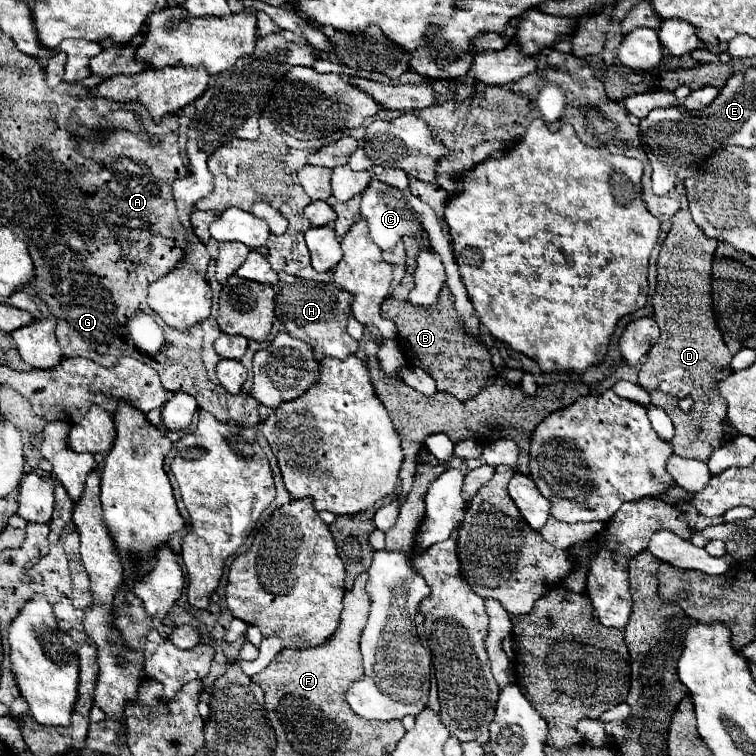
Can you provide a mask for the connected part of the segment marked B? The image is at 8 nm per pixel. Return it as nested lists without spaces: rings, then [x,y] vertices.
[[[407,242],[407,272],[401,278],[399,286],[391,290],[387,300],[381,306],[381,316],[397,324],[397,340],[405,354],[405,360],[411,368],[421,368],[433,376],[439,392],[449,392],[459,400],[473,398],[485,386],[493,384],[497,374],[493,370],[491,354],[487,346],[475,336],[467,334],[461,314],[455,310],[453,294],[447,286],[441,288],[441,296],[431,306],[415,306],[409,302],[409,292],[413,288],[413,270],[417,266],[417,248]]]

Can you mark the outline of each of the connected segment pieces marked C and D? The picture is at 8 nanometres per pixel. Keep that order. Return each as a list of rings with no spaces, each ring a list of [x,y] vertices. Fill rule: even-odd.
[[[371,178],[369,186],[363,192],[363,198],[361,198],[361,216],[369,222],[371,238],[373,238],[373,242],[377,242],[377,246],[381,250],[393,250],[395,244],[399,240],[403,240],[405,236],[411,236],[415,246],[423,246],[425,244],[425,240],[421,236],[423,226],[419,222],[419,218],[415,216],[415,212],[409,208],[407,198],[399,190],[387,186],[383,182],[379,182],[377,178]]]
[[[679,210],[673,216],[673,226],[663,242],[657,262],[657,292],[653,296],[653,318],[661,328],[661,336],[647,354],[647,362],[639,370],[639,384],[649,390],[651,404],[665,410],[673,420],[675,438],[673,452],[681,458],[707,462],[713,450],[723,442],[723,422],[727,418],[727,402],[721,398],[717,384],[731,370],[731,352],[725,346],[711,310],[711,264],[715,240],[707,238],[691,218],[689,210]],[[689,396],[693,406],[689,412],[679,408],[679,400]]]

